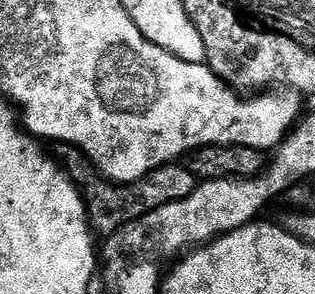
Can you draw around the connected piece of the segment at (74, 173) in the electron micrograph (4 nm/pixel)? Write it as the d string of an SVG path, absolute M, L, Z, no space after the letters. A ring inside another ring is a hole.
M63 143L57 144L55 148L55 160L80 190L80 196L88 206L88 223L97 234L111 235L126 223L142 219L142 215L158 211L158 207L166 207L166 203L178 203L178 199L186 199L186 195L190 195L190 191L194 191L198 184L198 178L187 164L173 163L158 167L129 185L117 185L101 177L96 166L81 149Z

